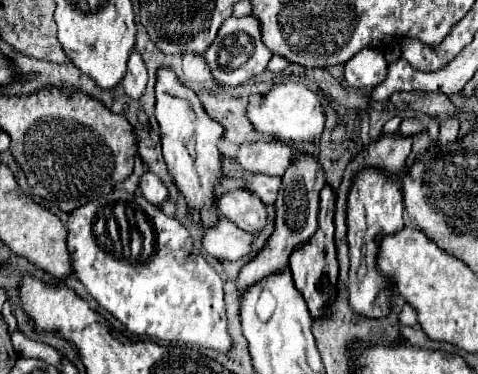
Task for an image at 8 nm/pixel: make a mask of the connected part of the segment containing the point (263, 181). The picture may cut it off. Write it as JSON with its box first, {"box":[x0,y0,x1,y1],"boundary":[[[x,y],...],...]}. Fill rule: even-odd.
{"box":[246,175,280,209],"boundary":[[[254,175],[252,181],[246,185],[246,189],[258,193],[260,199],[264,201],[264,205],[274,209],[274,201],[276,201],[278,189],[280,189],[280,179],[270,177],[270,175]]]}

